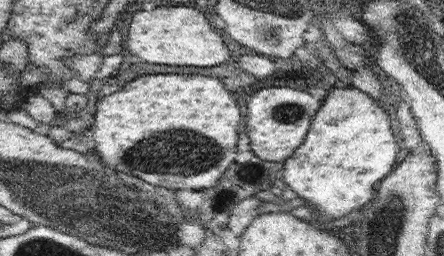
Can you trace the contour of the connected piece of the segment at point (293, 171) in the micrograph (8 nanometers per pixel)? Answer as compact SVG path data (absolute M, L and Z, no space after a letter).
M347 85L346 87L334 87L326 94L322 107L318 114L314 116L308 136L302 142L292 156L285 160L284 170L279 177L284 180L289 189L294 190L300 198L308 200L316 214L326 216L330 220L338 220L352 210L361 208L372 200L374 188L390 172L393 172L396 166L396 154L398 154L399 145L394 140L393 130L390 124L390 116L384 111L378 101L374 101L362 90Z

